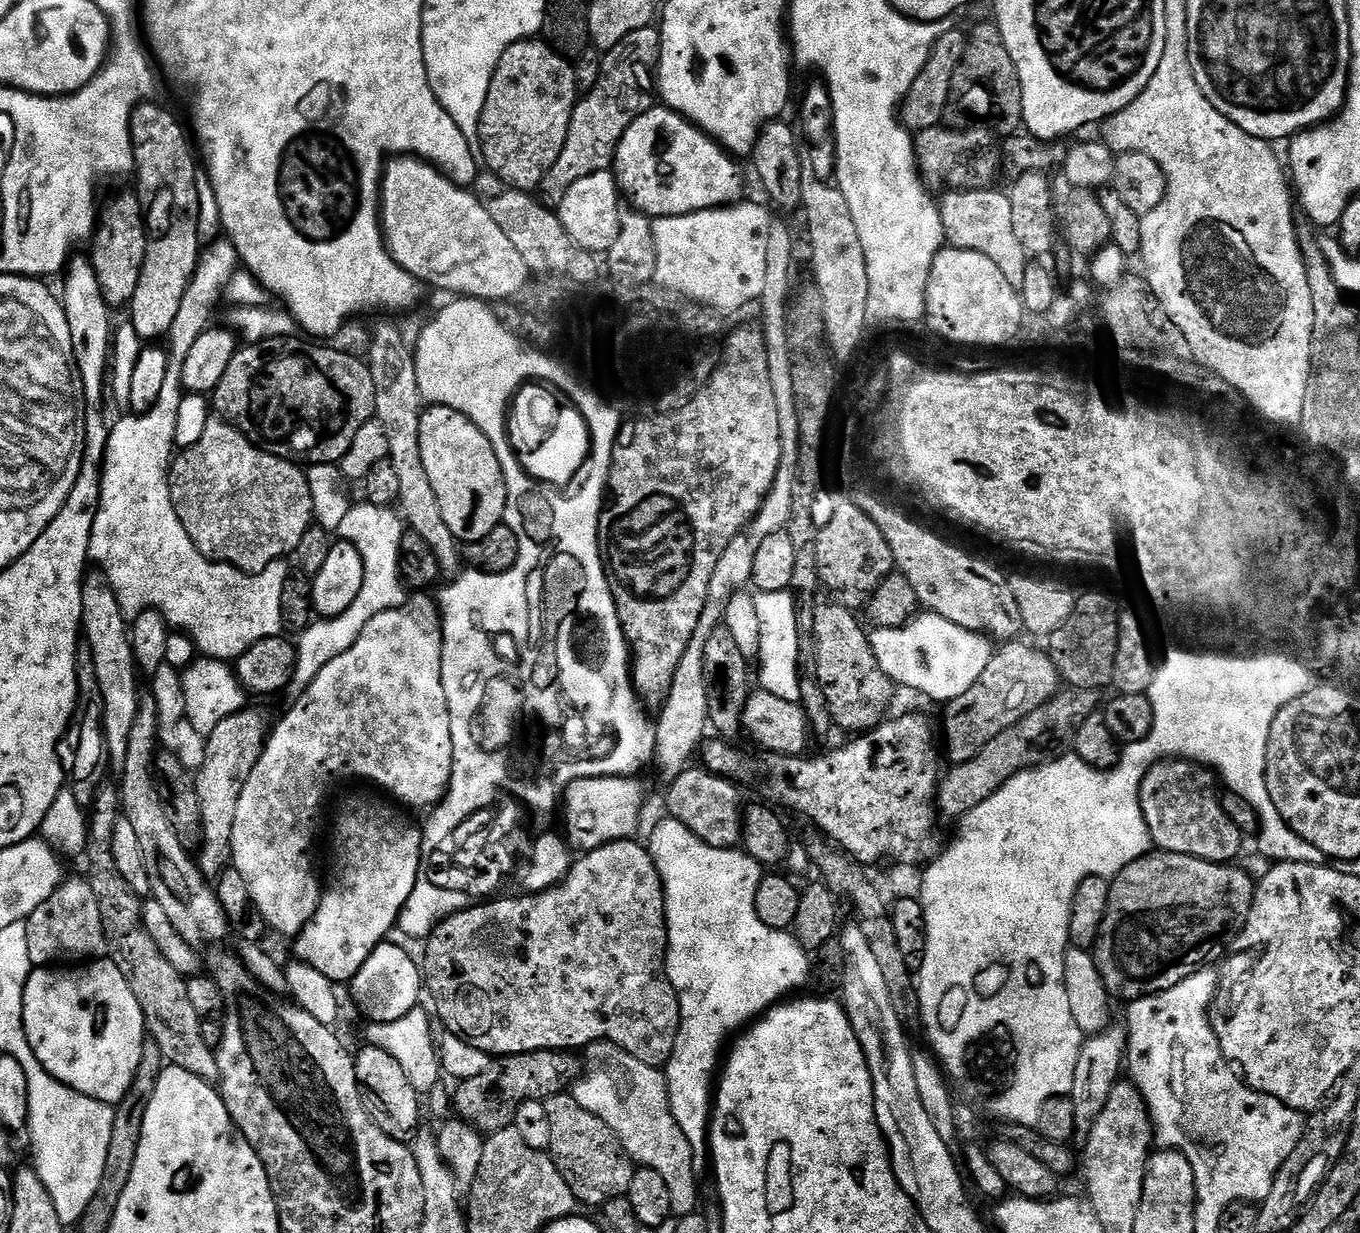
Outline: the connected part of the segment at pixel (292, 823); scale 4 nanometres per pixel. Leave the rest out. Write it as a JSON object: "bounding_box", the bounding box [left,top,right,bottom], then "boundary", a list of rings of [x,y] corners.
{"bounding_box":[231,594,454,938],"boundary":[[[416,594],[399,608],[391,608],[385,612],[379,612],[362,630],[358,642],[346,654],[338,654],[314,678],[314,682],[308,684],[308,689],[298,697],[291,705],[292,709],[277,722],[276,728],[271,729],[270,735],[264,742],[264,749],[246,782],[242,786],[242,794],[238,798],[238,814],[234,814],[234,838],[232,839],[232,862],[231,867],[242,874],[246,881],[246,890],[252,896],[255,911],[260,911],[259,919],[265,925],[269,924],[276,932],[284,936],[295,938],[310,922],[320,905],[322,895],[322,880],[316,877],[312,869],[312,847],[316,844],[316,815],[328,796],[328,791],[335,786],[339,780],[369,780],[377,784],[384,792],[393,796],[391,799],[397,805],[408,808],[424,808],[431,810],[443,800],[451,780],[452,760],[454,759],[454,743],[451,742],[450,734],[450,710],[446,702],[446,673],[442,666],[442,650],[444,649],[444,631],[440,628],[440,610],[435,599],[432,600],[428,594]]]}

